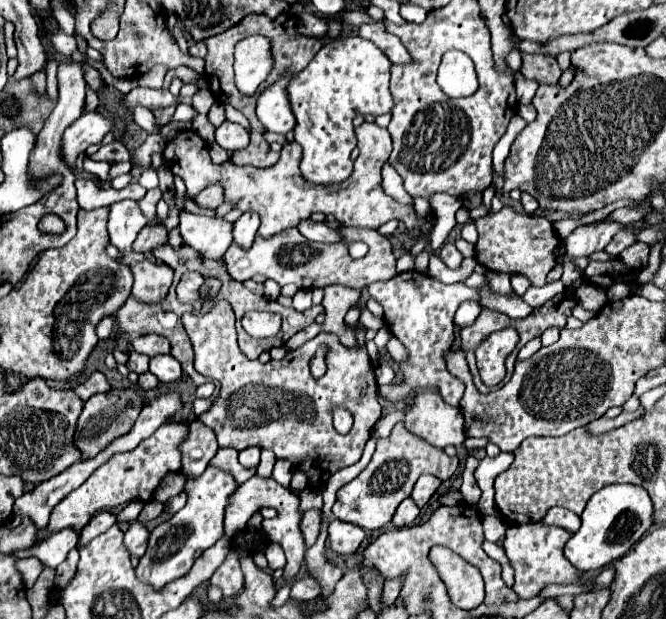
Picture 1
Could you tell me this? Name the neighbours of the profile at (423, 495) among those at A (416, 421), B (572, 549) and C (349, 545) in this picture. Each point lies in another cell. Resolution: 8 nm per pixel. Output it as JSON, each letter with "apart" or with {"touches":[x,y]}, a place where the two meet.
{"A":"apart","B":"apart","C":"apart"}

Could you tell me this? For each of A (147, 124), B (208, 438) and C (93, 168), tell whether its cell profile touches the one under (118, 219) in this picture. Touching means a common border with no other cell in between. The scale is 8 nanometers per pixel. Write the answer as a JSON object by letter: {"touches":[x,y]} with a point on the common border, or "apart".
{"A":"apart","B":"apart","C":"apart"}

